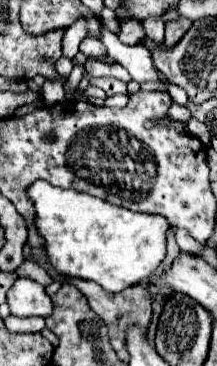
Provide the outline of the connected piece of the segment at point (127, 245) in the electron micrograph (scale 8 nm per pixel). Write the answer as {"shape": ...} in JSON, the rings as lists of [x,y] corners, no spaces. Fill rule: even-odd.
{"shape":[[[35,181],[33,185],[29,185],[27,197],[33,201],[35,207],[35,227],[45,241],[45,257],[55,269],[55,273],[63,277],[95,281],[105,291],[119,293],[151,277],[165,259],[165,231],[169,229],[169,223],[163,217],[149,213],[133,213],[129,209],[121,209],[109,201],[101,201],[87,193],[53,187],[47,181]]]}

